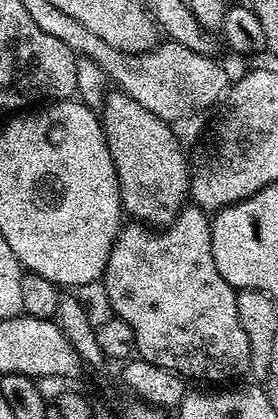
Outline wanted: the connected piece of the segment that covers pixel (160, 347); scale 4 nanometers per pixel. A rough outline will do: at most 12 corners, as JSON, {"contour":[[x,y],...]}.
{"contour":[[208,213],[119,229],[101,281],[136,353],[191,382],[251,366]]}

